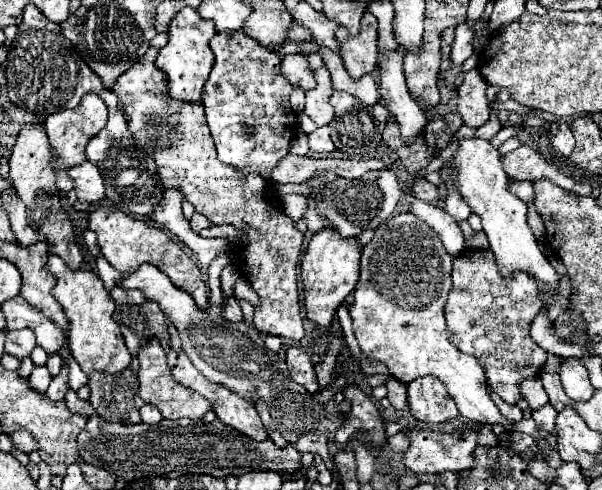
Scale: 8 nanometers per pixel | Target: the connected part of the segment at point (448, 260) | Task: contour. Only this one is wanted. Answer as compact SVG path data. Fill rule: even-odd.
M409 212L395 214L391 220L385 220L375 230L371 242L361 252L359 282L355 286L353 302L349 306L355 338L361 350L371 360L383 362L389 368L389 374L395 376L399 382L409 384L419 376L431 374L445 384L449 396L455 400L459 414L463 418L473 422L501 424L503 430L513 430L513 422L507 420L491 400L485 372L477 362L477 358L457 350L447 336L443 308L445 308L445 298L451 290L451 266L453 266L453 256L445 250L439 234L433 228L429 228L423 220L419 220Z

